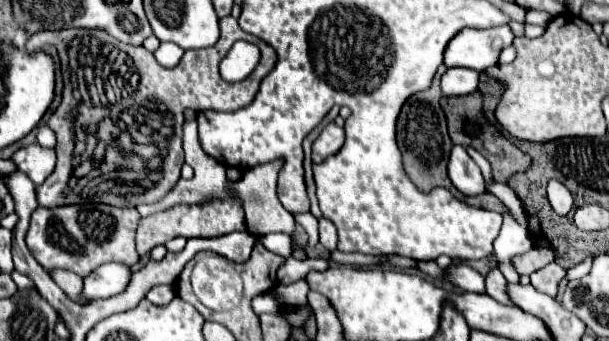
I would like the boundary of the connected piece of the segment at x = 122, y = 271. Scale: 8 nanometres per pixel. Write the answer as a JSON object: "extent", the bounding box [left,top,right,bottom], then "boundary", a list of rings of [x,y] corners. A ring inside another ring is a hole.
{"extent":[81,264,129,300],"boundary":[[[103,264],[83,280],[81,296],[85,300],[99,300],[111,298],[125,290],[129,284],[129,266],[125,264]]]}

